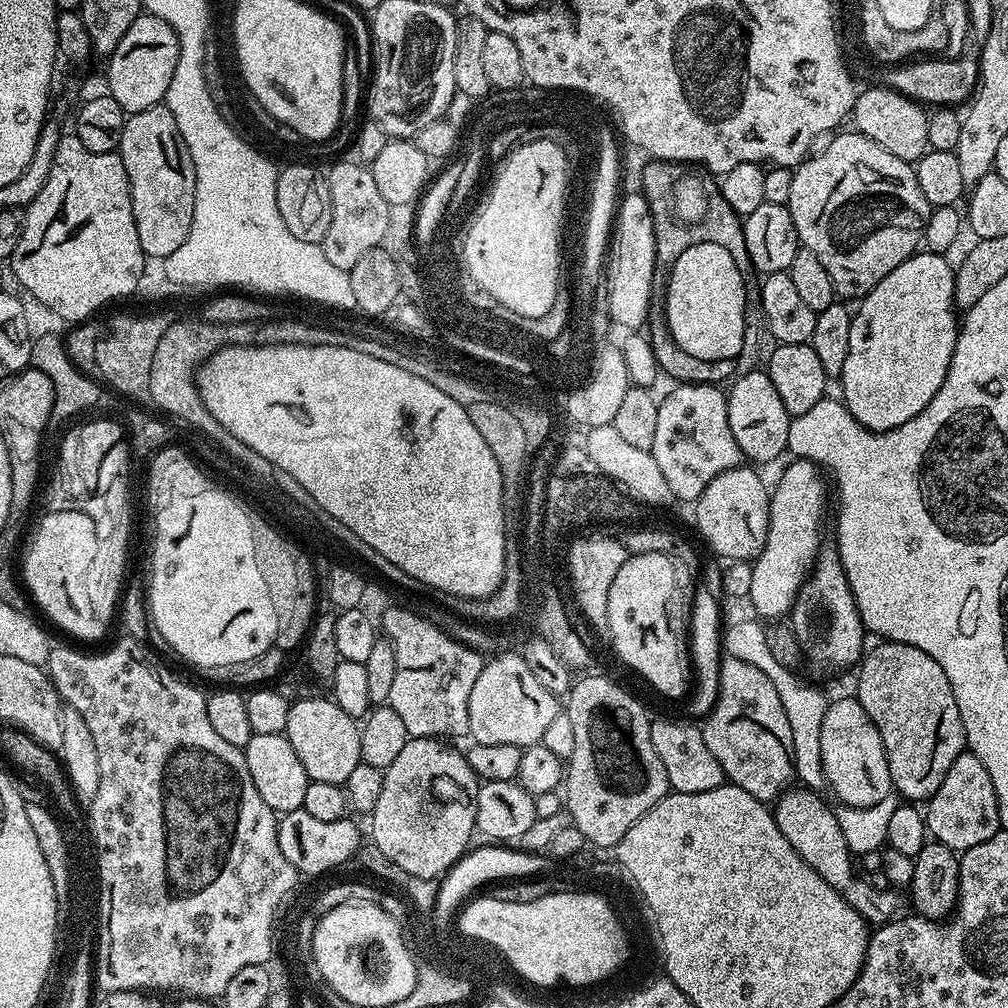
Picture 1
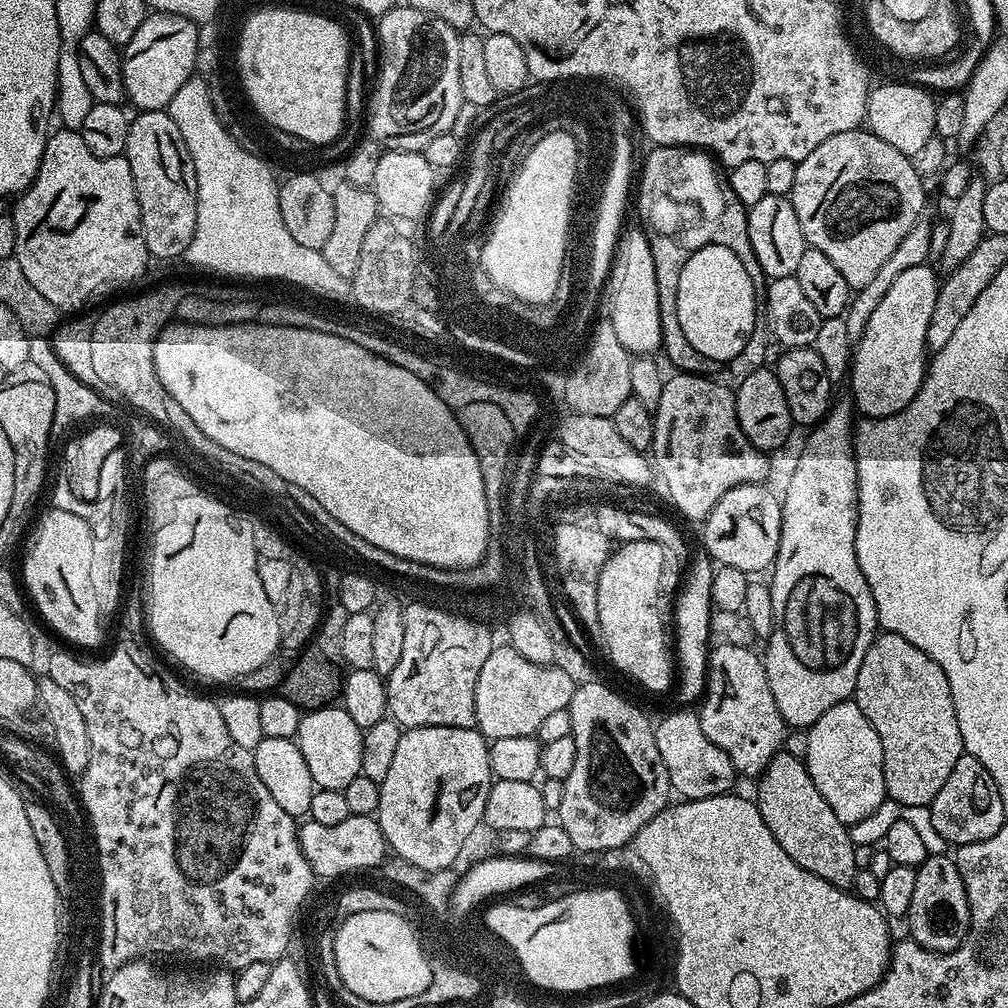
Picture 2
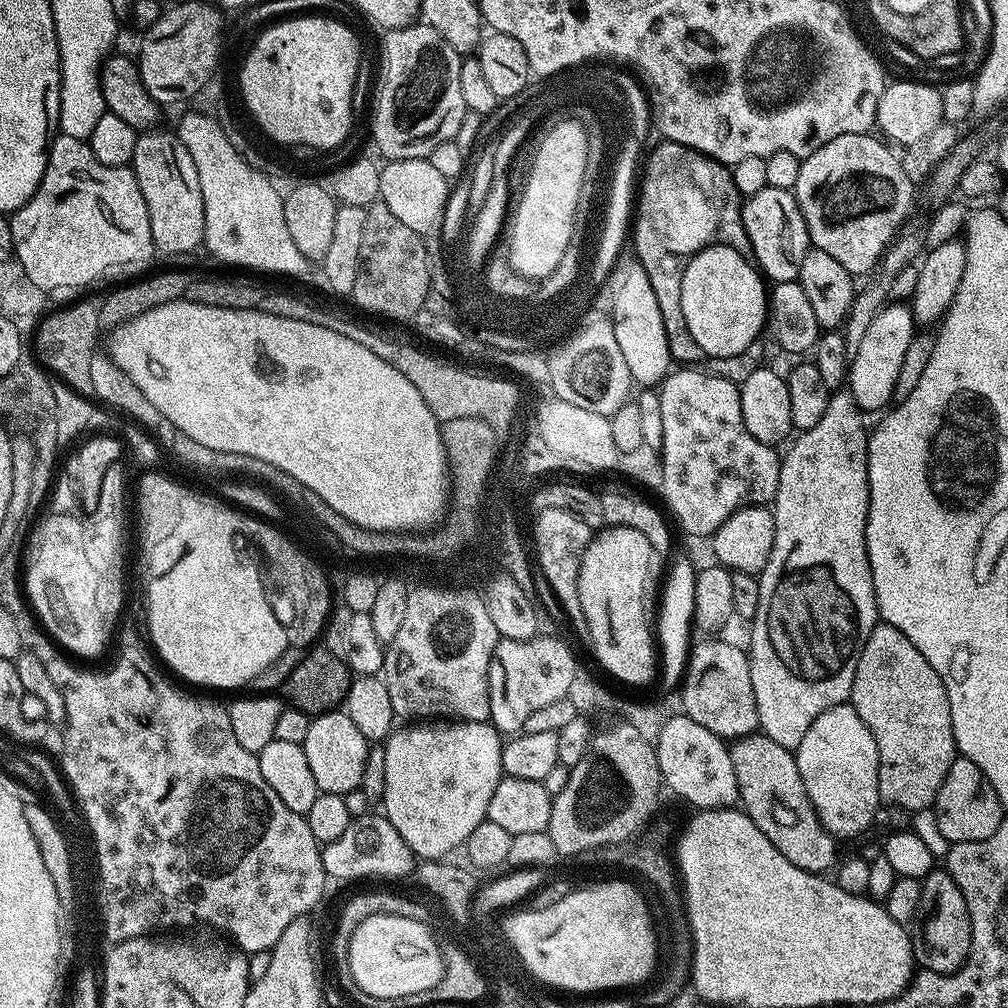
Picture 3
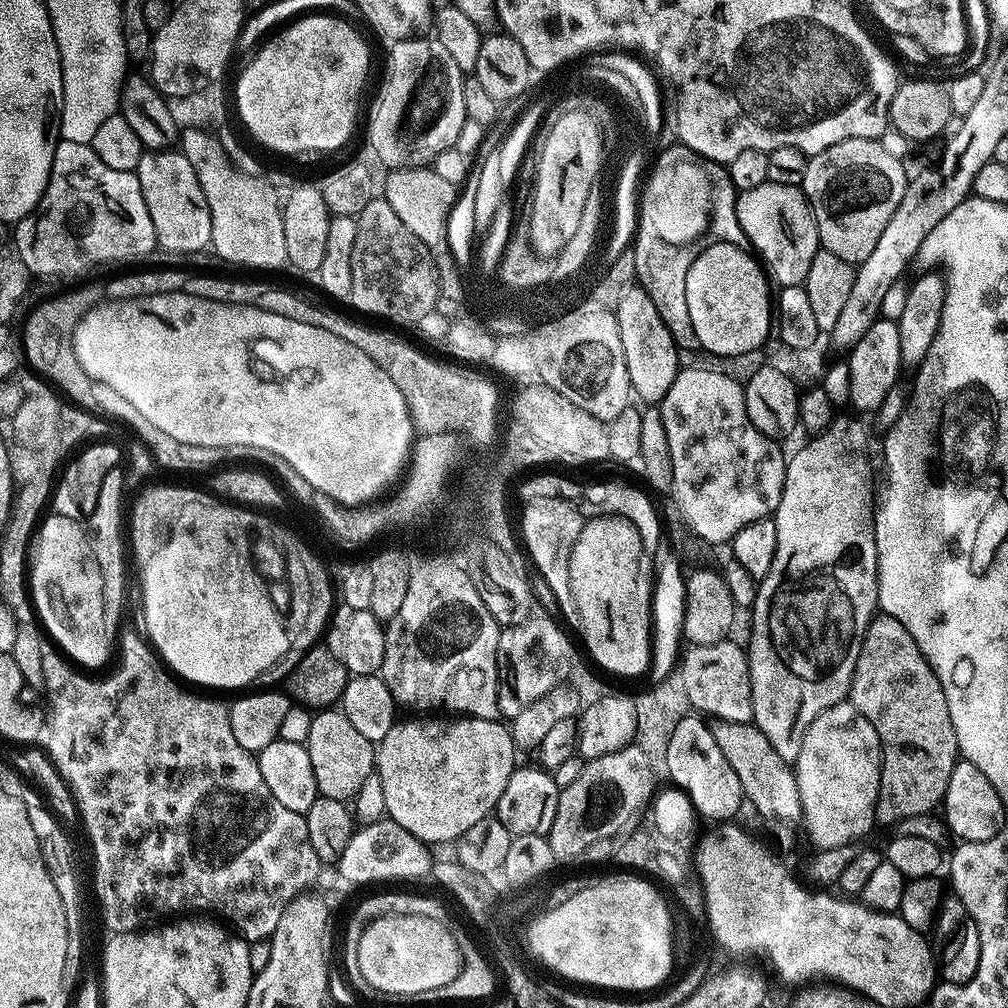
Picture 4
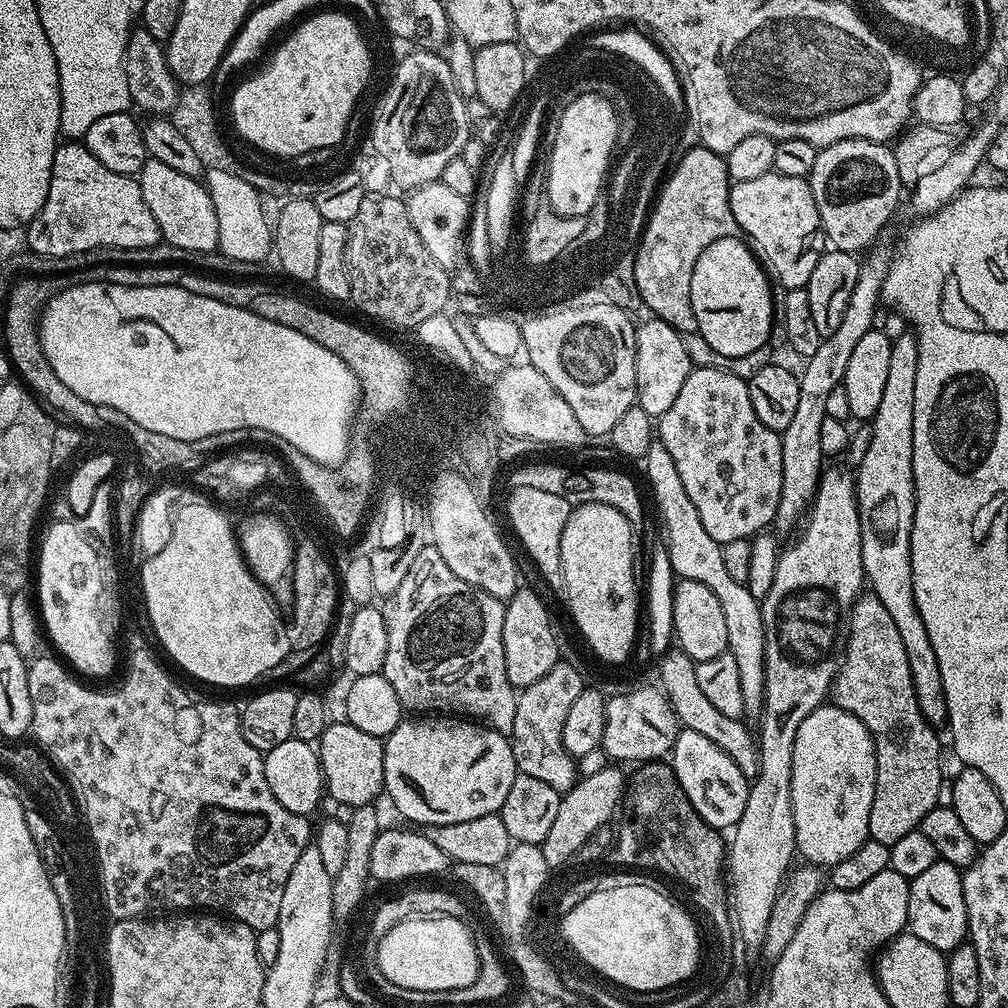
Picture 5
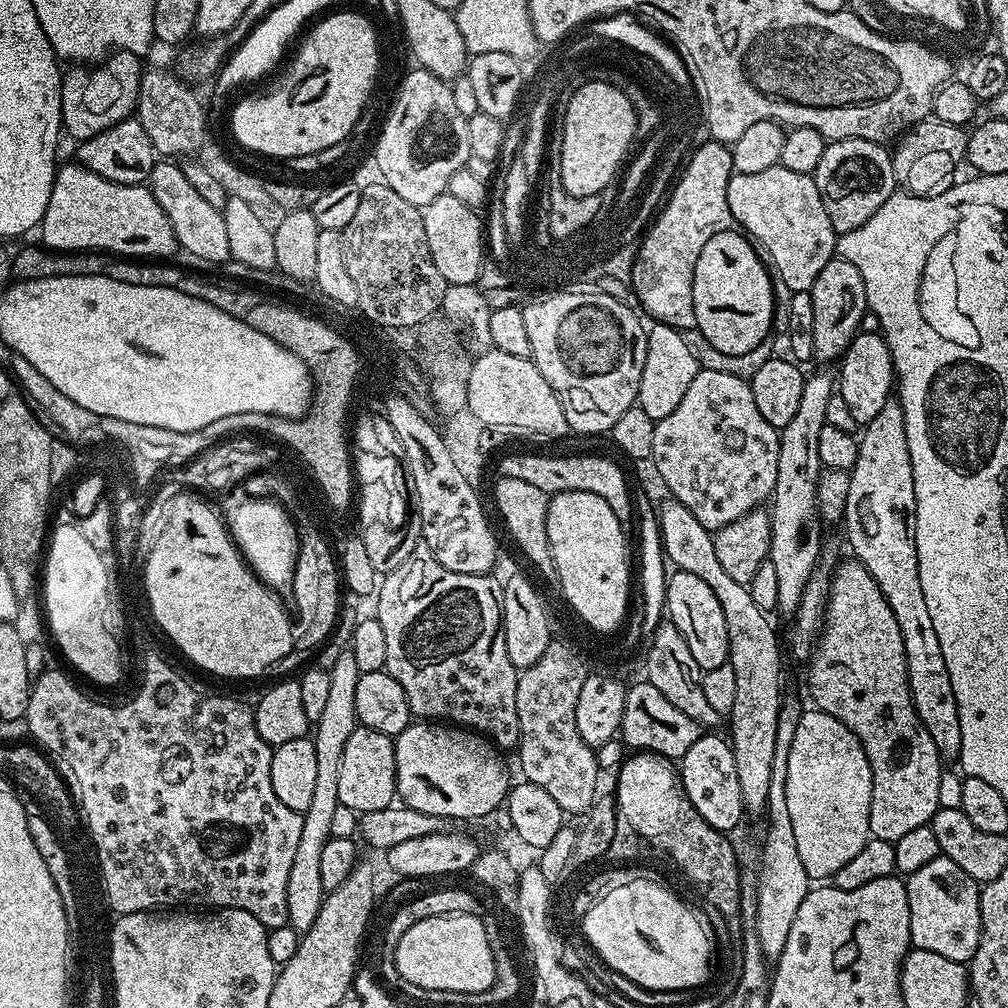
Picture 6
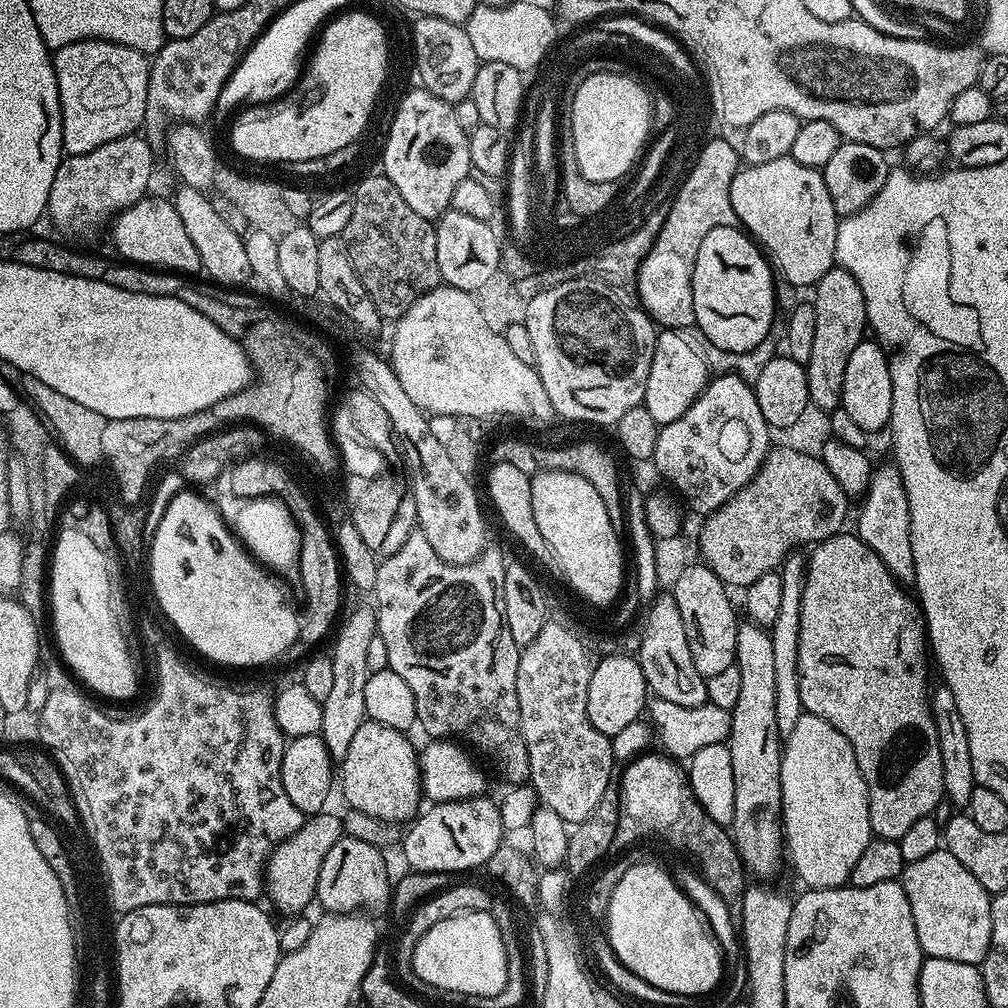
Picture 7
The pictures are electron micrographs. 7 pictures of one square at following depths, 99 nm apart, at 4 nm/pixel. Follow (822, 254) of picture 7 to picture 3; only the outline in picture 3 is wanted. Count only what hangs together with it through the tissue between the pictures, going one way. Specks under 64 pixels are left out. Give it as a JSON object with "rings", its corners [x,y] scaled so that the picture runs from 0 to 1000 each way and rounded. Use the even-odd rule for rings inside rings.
{"rings":[[[760,186],[752,188],[752,192],[741,195],[736,203],[736,216],[753,269],[763,279],[771,282],[790,278],[794,273],[796,256],[800,256],[802,251],[804,239],[802,225],[796,216],[796,208],[789,193],[783,188]]]}

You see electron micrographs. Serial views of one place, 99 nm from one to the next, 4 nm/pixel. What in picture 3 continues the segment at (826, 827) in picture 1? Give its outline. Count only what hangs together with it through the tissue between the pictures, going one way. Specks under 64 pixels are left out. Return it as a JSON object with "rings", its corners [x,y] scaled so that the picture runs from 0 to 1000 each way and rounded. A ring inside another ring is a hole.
{"rings":[[[747,728],[735,730],[725,739],[724,745],[728,772],[732,772],[733,797],[748,819],[752,819],[752,823],[756,823],[756,827],[760,827],[760,831],[764,831],[764,835],[768,835],[788,859],[811,867],[824,866],[831,857],[831,833],[815,819],[804,796],[804,788],[800,788],[787,743],[772,740],[772,736],[763,730]]]}

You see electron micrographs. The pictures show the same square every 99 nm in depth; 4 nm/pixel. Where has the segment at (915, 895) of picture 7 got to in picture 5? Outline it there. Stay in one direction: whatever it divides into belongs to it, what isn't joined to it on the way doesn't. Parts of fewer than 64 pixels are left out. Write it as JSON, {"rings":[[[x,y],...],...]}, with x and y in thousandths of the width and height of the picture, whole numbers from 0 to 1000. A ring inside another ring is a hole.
{"rings":[[[931,851],[927,859],[922,859],[902,876],[901,882],[903,891],[900,924],[904,928],[938,946],[943,946],[957,936],[960,929],[960,900],[954,887],[954,865],[951,860]]]}

